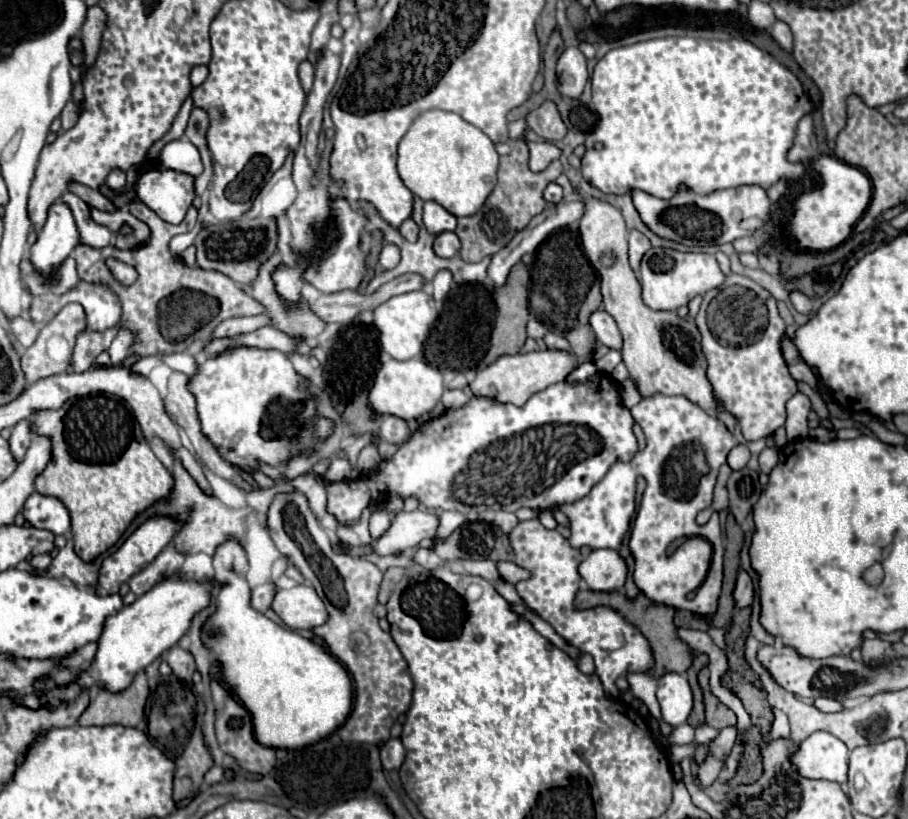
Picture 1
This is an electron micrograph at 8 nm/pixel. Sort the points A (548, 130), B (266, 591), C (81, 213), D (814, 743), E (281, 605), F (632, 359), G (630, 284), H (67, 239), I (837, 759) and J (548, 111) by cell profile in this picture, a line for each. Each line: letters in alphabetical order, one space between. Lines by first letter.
A J
B
C
D I
E
F G
H

